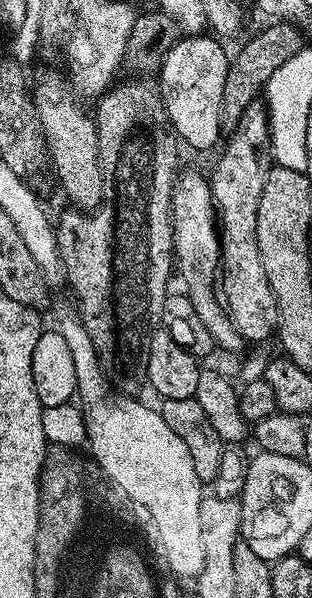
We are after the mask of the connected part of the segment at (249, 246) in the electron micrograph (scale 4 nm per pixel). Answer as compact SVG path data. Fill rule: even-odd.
M256 100L244 112L238 128L230 131L228 138L231 139L228 140L223 155L215 162L215 171L209 174L211 200L215 204L217 222L221 227L221 298L225 303L226 314L235 325L235 331L248 343L263 342L270 334L272 337L276 333L279 313L273 288L269 288L269 280L265 276L265 264L261 264L261 252L257 252L257 204L261 204L261 188L265 188L265 180L273 165L268 111L262 101Z

